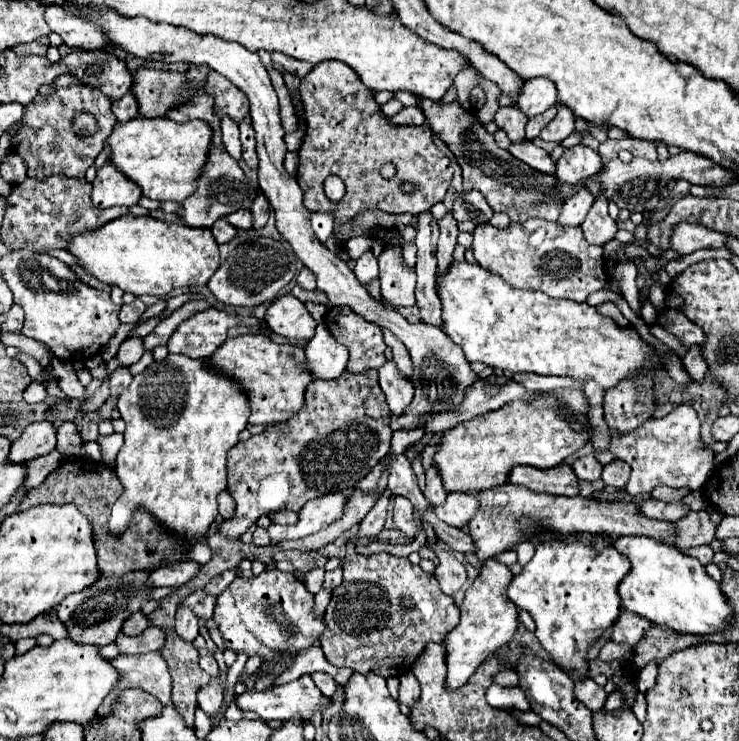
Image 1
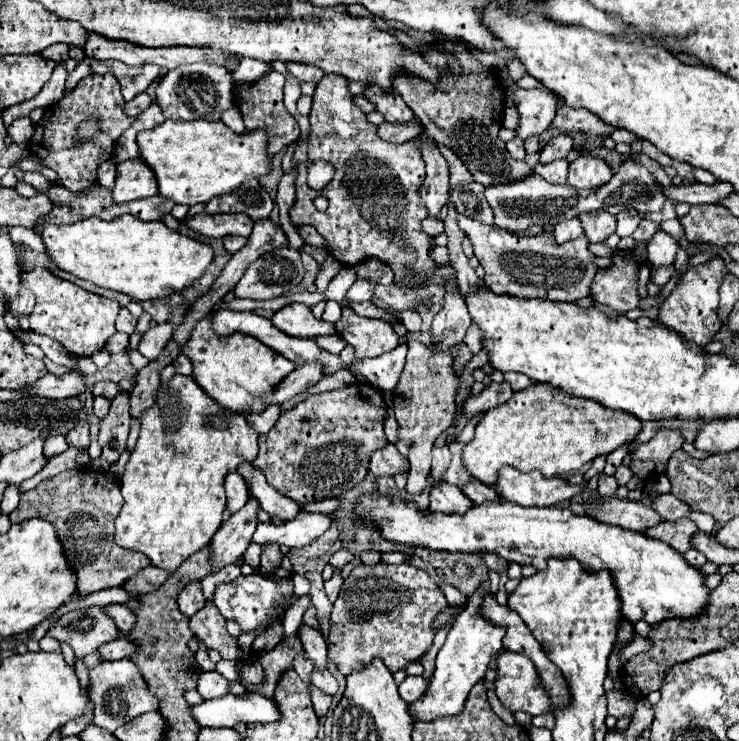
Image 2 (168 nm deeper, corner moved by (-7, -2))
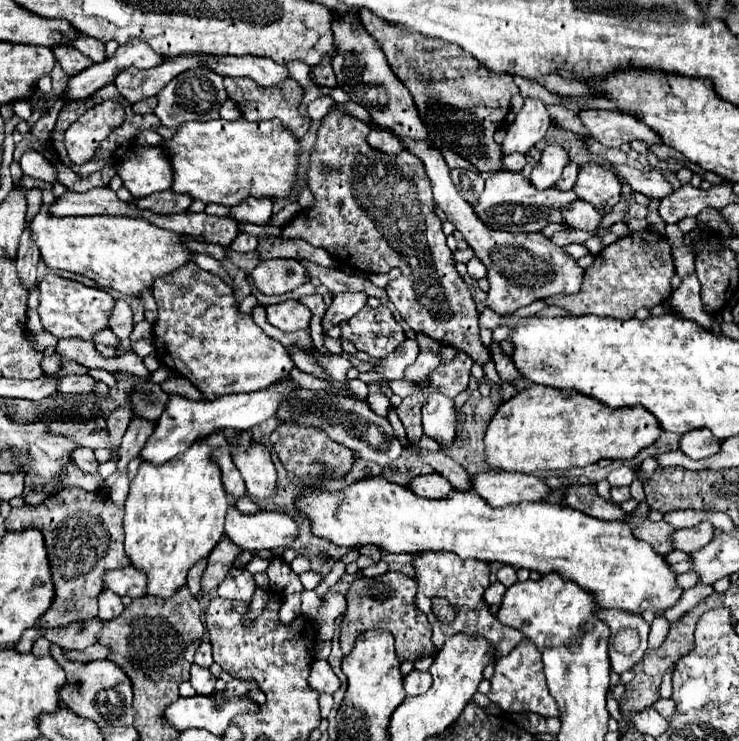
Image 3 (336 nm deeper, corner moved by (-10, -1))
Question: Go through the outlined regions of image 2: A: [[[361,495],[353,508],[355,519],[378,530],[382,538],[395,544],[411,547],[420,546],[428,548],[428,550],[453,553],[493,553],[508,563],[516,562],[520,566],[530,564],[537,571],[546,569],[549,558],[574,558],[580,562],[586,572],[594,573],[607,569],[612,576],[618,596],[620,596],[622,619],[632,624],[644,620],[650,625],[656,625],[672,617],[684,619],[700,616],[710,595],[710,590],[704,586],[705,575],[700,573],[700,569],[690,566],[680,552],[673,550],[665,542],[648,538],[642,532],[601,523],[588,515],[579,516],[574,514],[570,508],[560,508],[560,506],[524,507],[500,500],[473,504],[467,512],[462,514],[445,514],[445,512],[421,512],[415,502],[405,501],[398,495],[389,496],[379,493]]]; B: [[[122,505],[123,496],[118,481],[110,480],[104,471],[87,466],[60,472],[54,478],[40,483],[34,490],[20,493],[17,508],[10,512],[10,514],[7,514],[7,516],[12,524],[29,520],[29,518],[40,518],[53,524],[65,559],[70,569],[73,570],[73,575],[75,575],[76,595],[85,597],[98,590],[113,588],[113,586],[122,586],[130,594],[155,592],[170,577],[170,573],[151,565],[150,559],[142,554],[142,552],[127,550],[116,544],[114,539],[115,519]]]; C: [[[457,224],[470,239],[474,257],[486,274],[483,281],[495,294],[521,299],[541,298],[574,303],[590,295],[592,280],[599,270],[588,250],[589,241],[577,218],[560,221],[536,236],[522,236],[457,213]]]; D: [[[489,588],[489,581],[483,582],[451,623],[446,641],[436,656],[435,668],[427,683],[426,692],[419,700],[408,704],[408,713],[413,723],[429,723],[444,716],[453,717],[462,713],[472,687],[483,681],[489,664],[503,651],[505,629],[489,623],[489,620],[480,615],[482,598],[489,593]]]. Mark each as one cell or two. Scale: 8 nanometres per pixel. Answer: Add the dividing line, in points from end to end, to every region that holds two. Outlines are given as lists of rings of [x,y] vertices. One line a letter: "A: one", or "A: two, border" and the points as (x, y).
A: one
B: two, border (150, 565), (148, 564), (134, 573), (121, 585)
C: two, border (552, 229), (552, 235), (559, 243), (575, 239), (582, 234)
D: one

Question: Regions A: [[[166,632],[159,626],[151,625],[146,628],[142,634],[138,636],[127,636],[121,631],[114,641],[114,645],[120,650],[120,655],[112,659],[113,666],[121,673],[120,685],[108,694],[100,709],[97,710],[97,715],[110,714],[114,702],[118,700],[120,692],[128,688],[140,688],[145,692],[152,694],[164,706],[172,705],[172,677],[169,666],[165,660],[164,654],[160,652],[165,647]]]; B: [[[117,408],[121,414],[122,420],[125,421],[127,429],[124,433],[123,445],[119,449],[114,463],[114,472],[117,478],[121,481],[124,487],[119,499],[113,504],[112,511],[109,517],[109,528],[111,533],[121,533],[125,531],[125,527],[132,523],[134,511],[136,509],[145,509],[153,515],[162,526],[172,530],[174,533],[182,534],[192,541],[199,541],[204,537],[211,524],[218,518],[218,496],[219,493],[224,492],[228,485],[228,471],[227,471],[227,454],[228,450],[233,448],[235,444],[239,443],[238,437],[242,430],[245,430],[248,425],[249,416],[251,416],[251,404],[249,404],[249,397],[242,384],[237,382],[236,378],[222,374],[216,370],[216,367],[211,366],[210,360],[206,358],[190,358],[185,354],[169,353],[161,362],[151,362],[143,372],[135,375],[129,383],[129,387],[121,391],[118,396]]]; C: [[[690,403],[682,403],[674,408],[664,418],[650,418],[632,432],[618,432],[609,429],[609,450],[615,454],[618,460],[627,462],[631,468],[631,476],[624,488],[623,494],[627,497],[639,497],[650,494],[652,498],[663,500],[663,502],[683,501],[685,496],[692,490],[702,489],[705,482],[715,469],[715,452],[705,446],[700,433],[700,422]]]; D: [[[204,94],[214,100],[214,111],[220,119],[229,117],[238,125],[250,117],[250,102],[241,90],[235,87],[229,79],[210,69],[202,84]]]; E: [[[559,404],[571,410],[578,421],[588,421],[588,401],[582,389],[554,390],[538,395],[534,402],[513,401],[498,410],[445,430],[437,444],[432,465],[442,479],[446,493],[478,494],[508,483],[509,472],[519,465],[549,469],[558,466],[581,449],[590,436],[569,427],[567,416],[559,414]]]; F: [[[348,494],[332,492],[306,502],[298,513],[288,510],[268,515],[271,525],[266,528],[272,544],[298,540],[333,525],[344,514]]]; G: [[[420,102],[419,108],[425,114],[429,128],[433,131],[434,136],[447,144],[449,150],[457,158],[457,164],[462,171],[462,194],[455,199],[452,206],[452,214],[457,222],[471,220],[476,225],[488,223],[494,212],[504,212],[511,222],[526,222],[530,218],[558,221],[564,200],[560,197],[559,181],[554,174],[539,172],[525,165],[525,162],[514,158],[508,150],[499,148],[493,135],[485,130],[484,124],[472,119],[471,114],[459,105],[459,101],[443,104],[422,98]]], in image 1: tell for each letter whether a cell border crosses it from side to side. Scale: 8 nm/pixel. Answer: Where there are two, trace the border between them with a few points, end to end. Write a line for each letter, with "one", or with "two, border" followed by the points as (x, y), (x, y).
A: two, border (159, 651), (153, 650), (133, 654), (124, 652), (120, 654)
B: one
C: two, border (691, 490), (686, 486), (658, 485), (651, 491), (651, 494)
D: one
E: one
F: two, border (298, 513), (297, 520), (292, 524), (272, 523)
G: two, border (462, 193), (476, 189), (494, 211)

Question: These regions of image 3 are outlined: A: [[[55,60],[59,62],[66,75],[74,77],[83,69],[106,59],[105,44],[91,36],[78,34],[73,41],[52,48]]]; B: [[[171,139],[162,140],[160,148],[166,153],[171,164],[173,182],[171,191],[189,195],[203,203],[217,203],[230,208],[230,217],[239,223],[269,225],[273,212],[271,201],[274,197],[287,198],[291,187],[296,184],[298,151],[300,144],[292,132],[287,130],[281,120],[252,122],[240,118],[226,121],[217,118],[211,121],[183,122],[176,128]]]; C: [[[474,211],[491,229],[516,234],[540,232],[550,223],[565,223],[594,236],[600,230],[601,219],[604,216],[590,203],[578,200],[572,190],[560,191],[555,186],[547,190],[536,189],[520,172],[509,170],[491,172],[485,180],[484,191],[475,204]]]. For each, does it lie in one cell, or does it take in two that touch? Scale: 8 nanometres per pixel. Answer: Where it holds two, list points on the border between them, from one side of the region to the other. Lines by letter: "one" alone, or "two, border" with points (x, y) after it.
A: two, border (64, 44), (76, 48), (93, 61)
B: two, border (271, 198), (245, 197), (230, 208)
C: two, border (577, 200), (569, 203), (561, 211), (564, 222)

